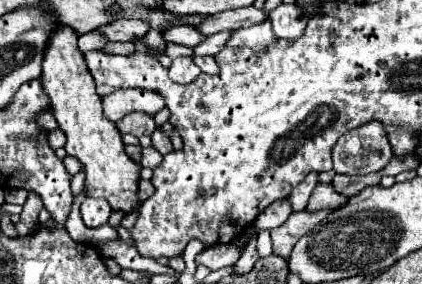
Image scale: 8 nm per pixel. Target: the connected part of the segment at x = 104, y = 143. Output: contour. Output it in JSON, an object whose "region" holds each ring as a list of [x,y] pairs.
{"region":[[[61,26],[55,30],[55,34],[49,40],[49,48],[45,50],[45,60],[43,60],[43,74],[39,78],[43,82],[45,92],[51,98],[51,110],[55,120],[59,122],[59,128],[65,132],[67,136],[67,144],[65,144],[65,152],[67,156],[73,156],[81,162],[83,172],[85,172],[85,194],[91,198],[105,198],[111,204],[113,212],[123,212],[123,216],[137,212],[141,200],[137,196],[139,192],[139,166],[125,154],[123,150],[123,140],[121,140],[121,132],[117,130],[117,126],[113,122],[109,122],[103,116],[103,108],[101,108],[101,96],[95,90],[95,80],[89,74],[83,54],[81,50],[77,50],[77,34],[67,28]]]}

